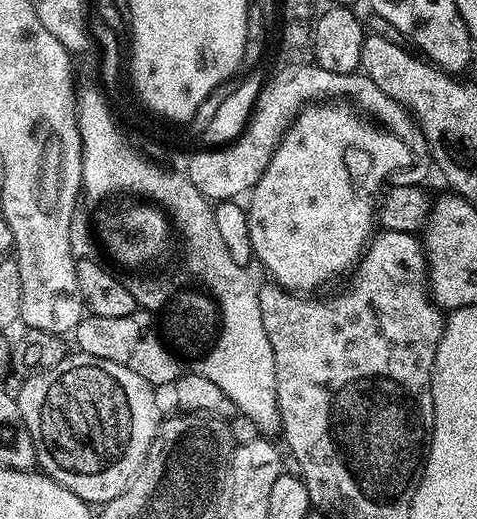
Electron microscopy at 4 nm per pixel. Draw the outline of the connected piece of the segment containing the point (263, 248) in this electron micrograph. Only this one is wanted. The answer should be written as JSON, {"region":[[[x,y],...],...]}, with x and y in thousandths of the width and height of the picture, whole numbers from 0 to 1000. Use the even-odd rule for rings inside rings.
{"region":[[[734,202],[637,204],[595,250],[547,347],[539,347],[535,360],[522,368],[526,391],[514,397],[522,462],[530,462],[535,497],[560,518],[568,534],[562,538],[597,559],[644,570],[667,561],[660,557],[681,549],[692,536],[719,526],[725,530],[759,497],[769,468],[782,457],[790,435],[790,383],[805,364],[803,349],[826,328],[862,318],[857,285],[849,285],[832,262],[771,231]]]}

